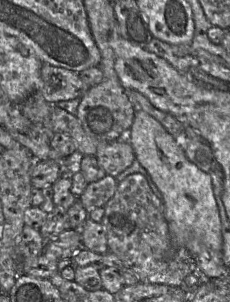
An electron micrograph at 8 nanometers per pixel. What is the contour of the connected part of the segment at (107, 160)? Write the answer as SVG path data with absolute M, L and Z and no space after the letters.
M126 139L99 144L95 156L106 174L113 177L123 172L136 159L134 150Z

